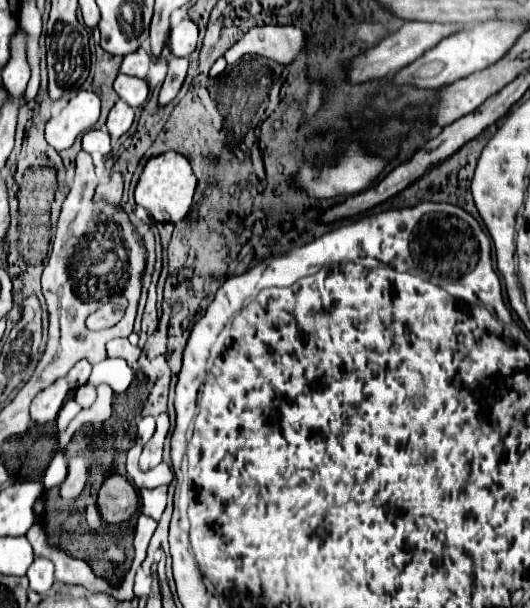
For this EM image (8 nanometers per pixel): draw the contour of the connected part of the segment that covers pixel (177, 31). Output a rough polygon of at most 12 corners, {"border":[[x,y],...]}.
{"border":[[188,17],[172,27],[170,49],[188,57],[198,43],[198,27]]}

